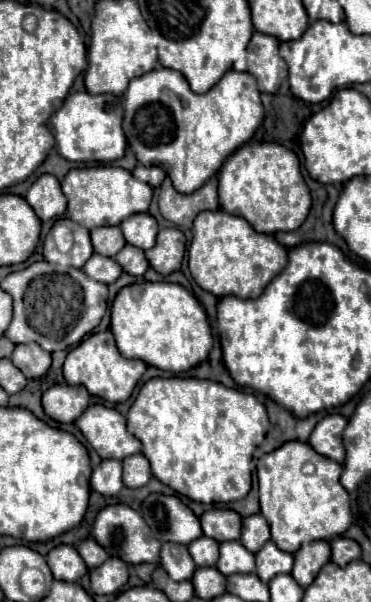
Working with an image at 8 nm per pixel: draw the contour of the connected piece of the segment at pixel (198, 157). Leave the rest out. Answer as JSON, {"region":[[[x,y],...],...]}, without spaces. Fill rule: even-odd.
{"region":[[[158,68],[130,80],[128,90],[124,92],[122,128],[126,132],[132,152],[142,166],[160,166],[172,180],[172,186],[182,194],[196,192],[208,178],[218,174],[224,160],[254,136],[262,120],[264,106],[260,100],[258,84],[254,76],[246,72],[228,70],[212,90],[208,90],[206,94],[194,94],[180,72],[170,68]]]}

